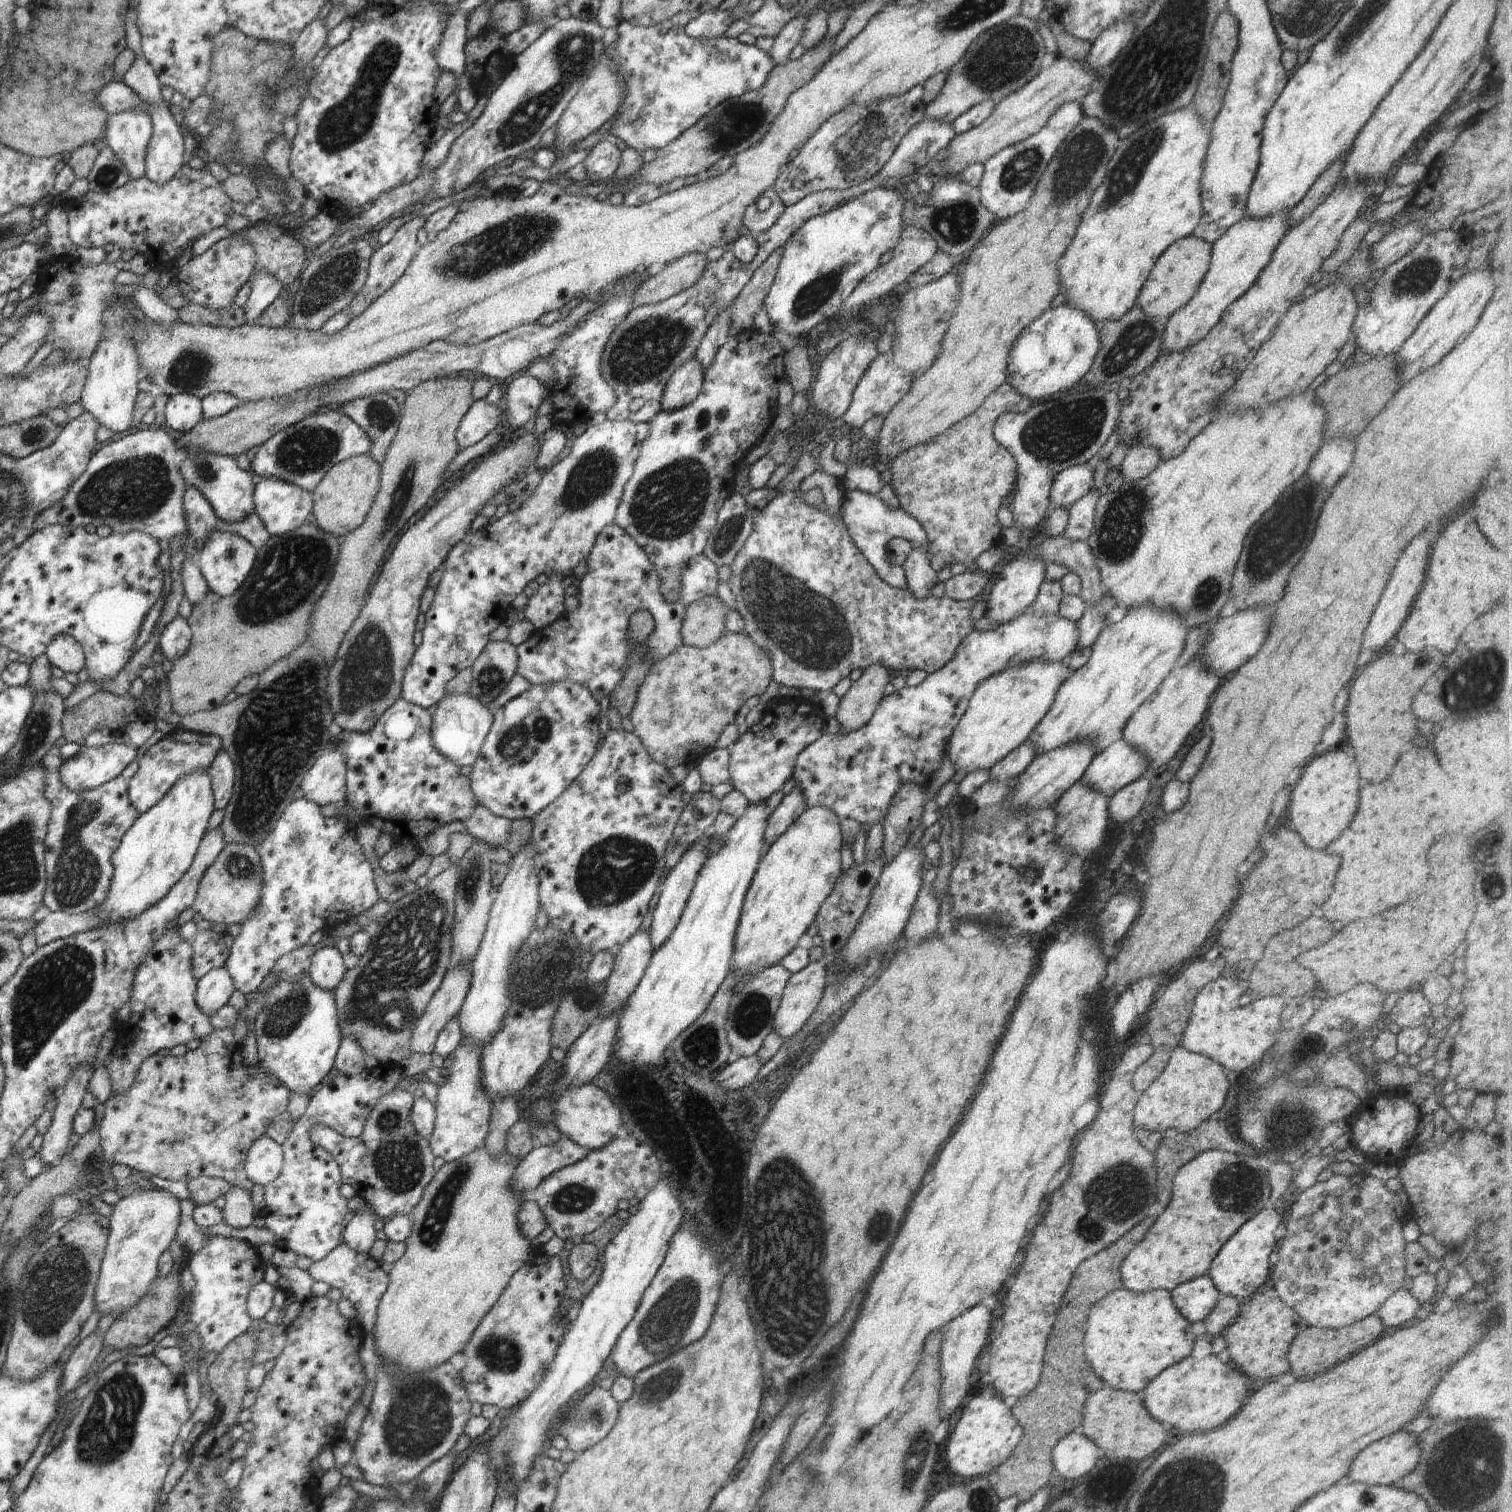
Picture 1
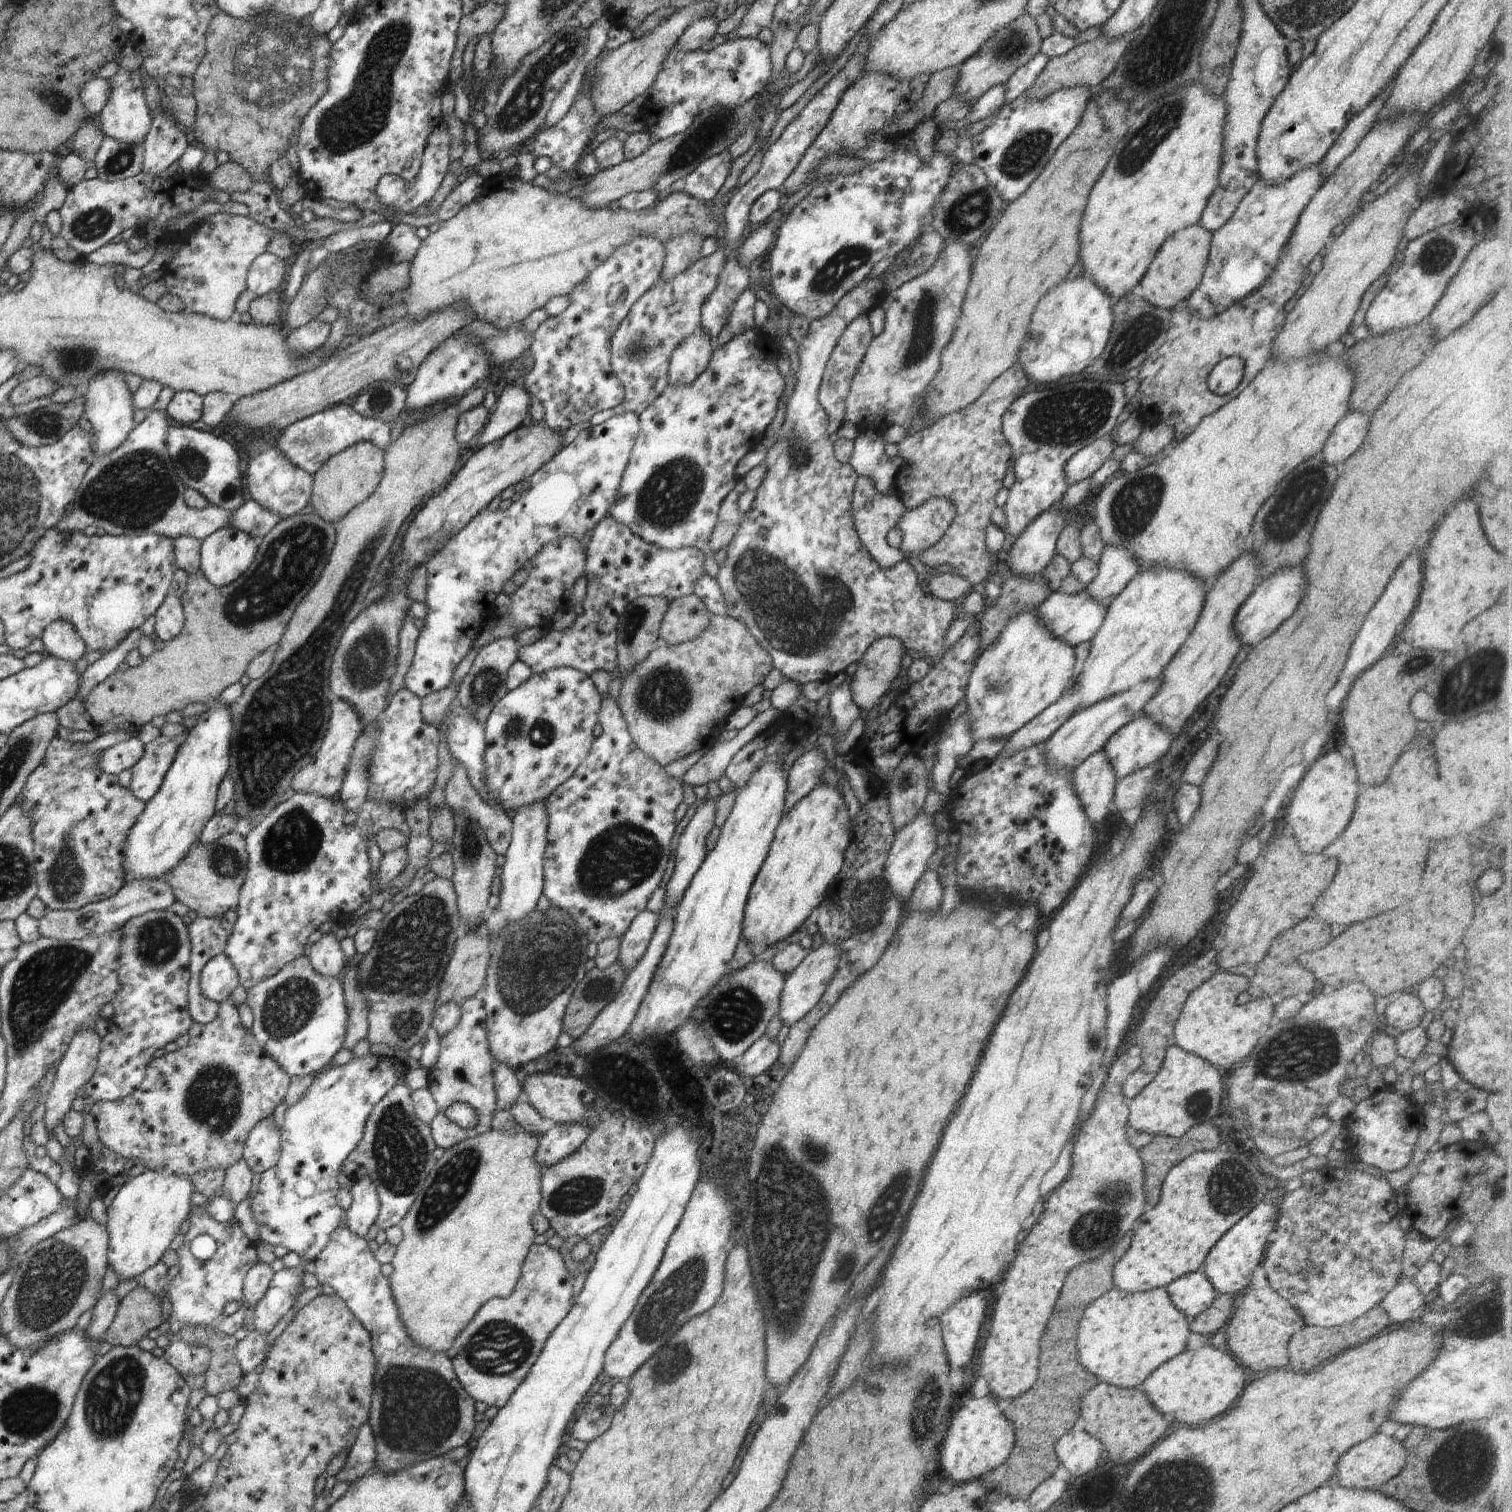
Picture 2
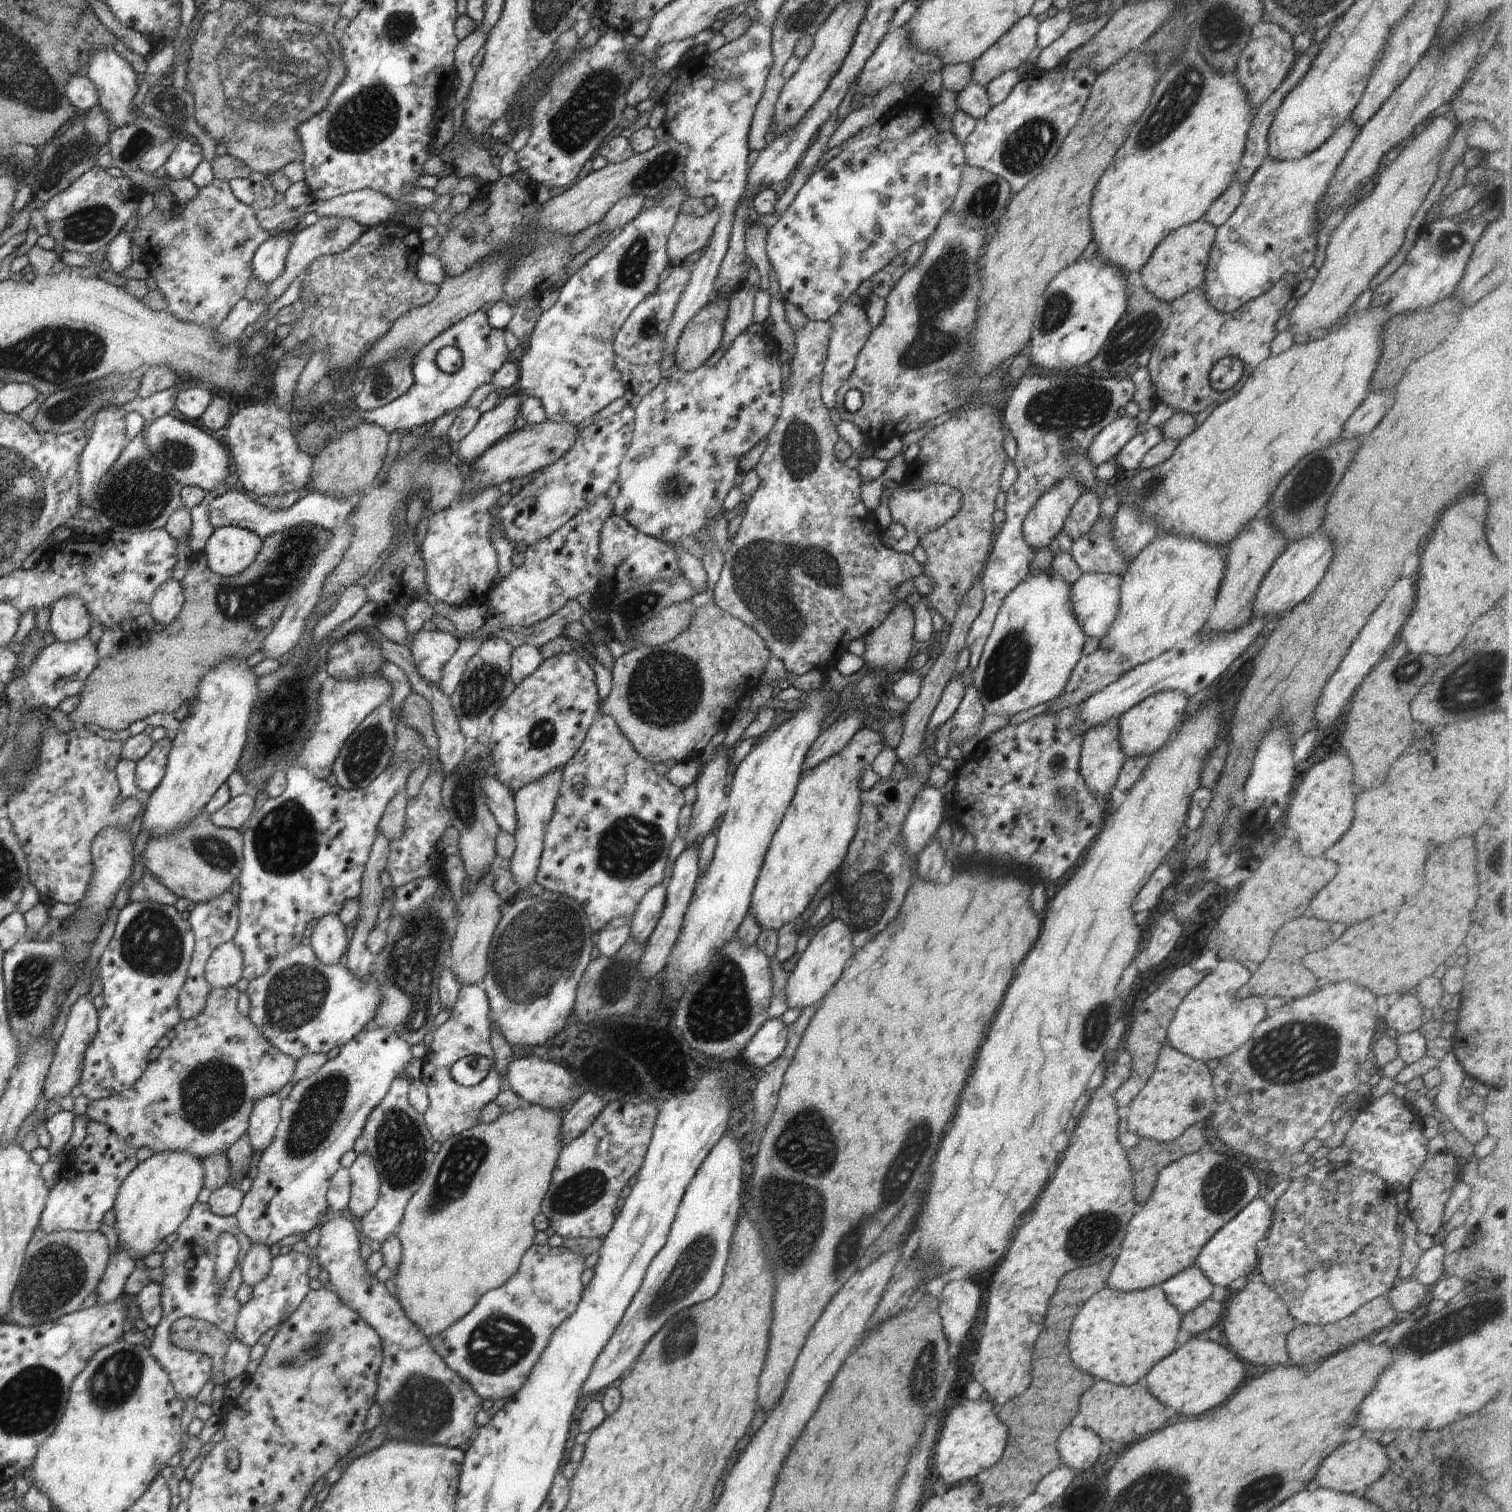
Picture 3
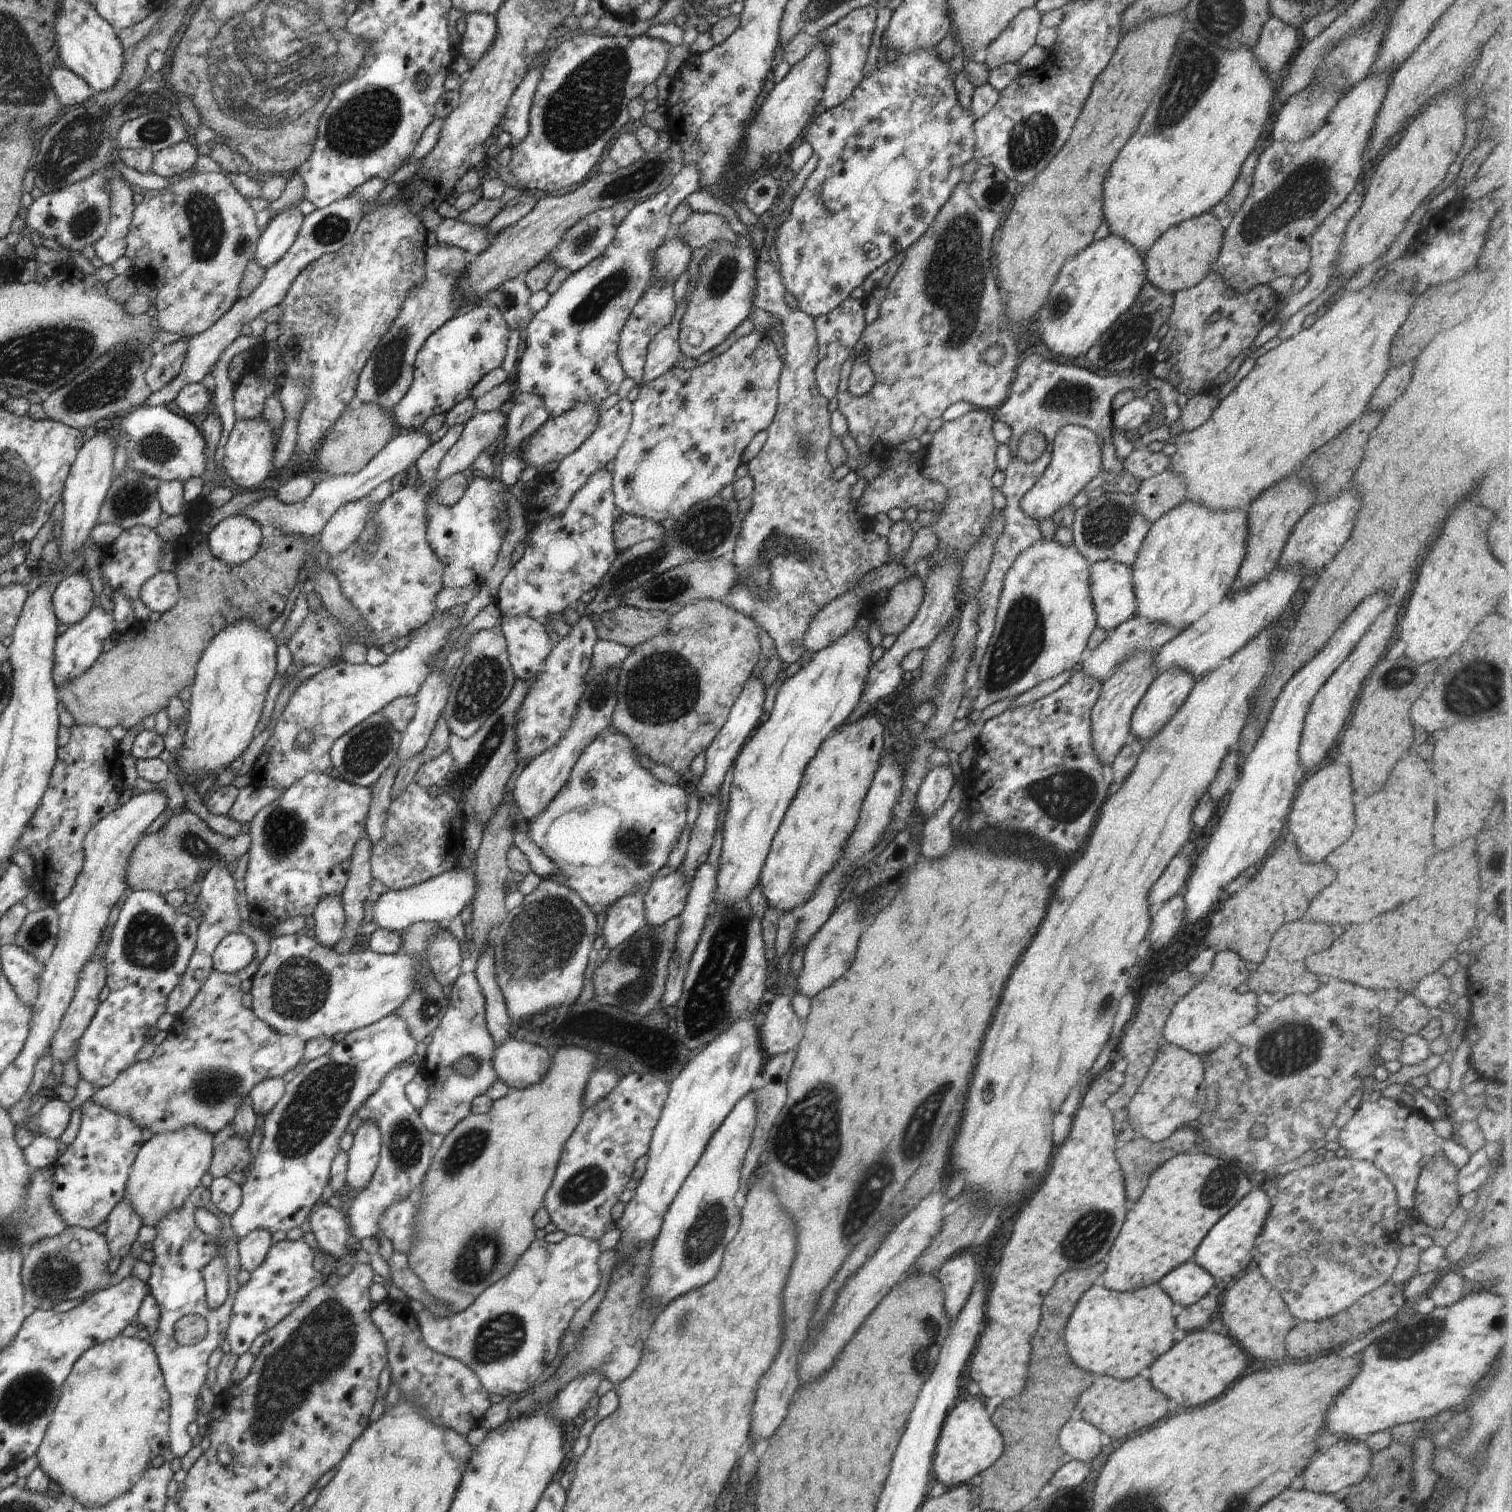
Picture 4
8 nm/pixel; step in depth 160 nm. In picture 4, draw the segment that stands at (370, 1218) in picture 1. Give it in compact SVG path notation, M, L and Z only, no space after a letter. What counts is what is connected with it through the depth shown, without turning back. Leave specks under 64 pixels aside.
M364 1121L353 1136L353 1145L347 1152L346 1191L363 1191L375 1173L382 1146L377 1124Z

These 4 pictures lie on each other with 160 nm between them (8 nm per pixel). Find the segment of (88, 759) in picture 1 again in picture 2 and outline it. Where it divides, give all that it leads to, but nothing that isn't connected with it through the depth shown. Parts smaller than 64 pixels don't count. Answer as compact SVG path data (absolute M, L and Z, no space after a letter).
M130 738L126 742L120 742L107 750L100 751L98 768L106 774L117 776L124 770L131 770L143 755L144 744L138 738Z

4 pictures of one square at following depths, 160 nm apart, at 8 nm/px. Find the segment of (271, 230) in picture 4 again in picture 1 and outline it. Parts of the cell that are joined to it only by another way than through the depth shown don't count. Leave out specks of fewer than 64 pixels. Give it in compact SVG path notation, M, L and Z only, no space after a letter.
M266 270L252 274L249 281L249 298L243 310L246 314L246 323L256 324L255 321L260 318L260 314L278 298L283 287L278 282L276 274L268 274Z

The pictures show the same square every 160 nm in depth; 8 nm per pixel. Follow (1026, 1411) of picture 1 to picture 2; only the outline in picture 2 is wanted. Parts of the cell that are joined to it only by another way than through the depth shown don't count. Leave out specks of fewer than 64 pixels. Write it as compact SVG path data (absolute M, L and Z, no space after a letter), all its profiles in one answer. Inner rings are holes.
M1132 1233L1126 1234L1111 1250L1100 1258L1072 1268L1055 1303L1051 1318L1040 1342L1038 1381L1025 1394L1014 1398L1004 1409L1005 1418L1014 1426L1014 1447L1010 1457L999 1469L985 1476L984 1484L991 1503L999 1496L1028 1500L1032 1492L1061 1470L1055 1452L1058 1440L1073 1430L1081 1416L1083 1397L1099 1384L1099 1379L1081 1366L1078 1360L1077 1340L1079 1321L1084 1310L1094 1301L1114 1288L1113 1269L1130 1248ZM1028 1486L1028 1488L1024 1488ZM1020 1488L1022 1493L1020 1494Z

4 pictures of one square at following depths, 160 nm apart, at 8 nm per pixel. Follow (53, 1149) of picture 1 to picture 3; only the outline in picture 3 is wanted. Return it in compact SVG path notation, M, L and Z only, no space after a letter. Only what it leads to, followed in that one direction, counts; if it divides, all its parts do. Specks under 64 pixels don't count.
M88 994L81 996L70 1007L64 1032L62 1032L58 1044L56 1044L53 1060L43 1087L47 1101L54 1100L56 1096L73 1095L72 1090L76 1089L78 1082L80 1082L80 1072L82 1072L82 1066L84 1066L84 1052L98 1032L98 1010L89 997Z

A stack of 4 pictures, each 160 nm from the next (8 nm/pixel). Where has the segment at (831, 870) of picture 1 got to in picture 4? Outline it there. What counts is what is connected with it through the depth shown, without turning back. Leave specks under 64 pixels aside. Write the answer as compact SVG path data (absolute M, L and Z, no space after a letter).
M864 715L855 723L842 724L836 730L838 732L832 732L806 765L798 792L790 803L776 836L772 839L771 849L765 858L758 882L766 897L768 908L798 913L801 906L813 897L822 879L842 856L856 828L863 800L872 784L879 761L884 757L884 727L876 717Z

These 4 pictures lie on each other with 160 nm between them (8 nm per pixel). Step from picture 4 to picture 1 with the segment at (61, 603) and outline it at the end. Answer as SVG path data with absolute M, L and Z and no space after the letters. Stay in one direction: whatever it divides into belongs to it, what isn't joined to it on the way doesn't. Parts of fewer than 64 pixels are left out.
M56 634L46 648L49 662L65 672L78 674L85 667L85 654L82 646L69 635Z

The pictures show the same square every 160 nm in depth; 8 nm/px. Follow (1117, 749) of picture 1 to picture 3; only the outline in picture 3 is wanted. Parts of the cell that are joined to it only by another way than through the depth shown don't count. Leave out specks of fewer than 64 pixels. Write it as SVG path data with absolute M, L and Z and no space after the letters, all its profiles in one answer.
M1178 690L1158 692L1122 714L1120 724L1118 724L1118 740L1120 740L1124 755L1132 758L1132 756L1140 756L1141 753L1151 755L1160 751L1167 744L1167 740L1174 735L1172 730L1180 722L1180 716L1188 704L1186 696L1184 692Z

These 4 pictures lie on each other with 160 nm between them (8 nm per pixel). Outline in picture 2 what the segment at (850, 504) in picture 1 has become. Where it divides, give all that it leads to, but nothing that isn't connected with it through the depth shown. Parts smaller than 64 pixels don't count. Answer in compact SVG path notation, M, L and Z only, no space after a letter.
M865 475L859 476L853 492L852 510L850 512L852 512L852 520L854 520L856 526L855 532L858 532L858 538L860 538L862 546L868 550L870 558L874 558L880 564L880 568L894 568L894 564L905 560L902 550L896 550L888 544L886 534L892 526L894 528L898 526L898 522L900 522L898 518L906 510L900 499L881 498L876 488L874 488L872 480Z

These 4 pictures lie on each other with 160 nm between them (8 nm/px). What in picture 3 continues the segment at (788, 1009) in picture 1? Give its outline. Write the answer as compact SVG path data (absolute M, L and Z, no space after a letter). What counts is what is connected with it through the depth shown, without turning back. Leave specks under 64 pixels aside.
M833 918L826 926L820 928L816 936L814 935L810 940L806 951L800 956L794 971L789 974L786 986L788 1007L803 1010L811 1005L819 1004L840 979L856 951L852 943L852 930L840 918Z

